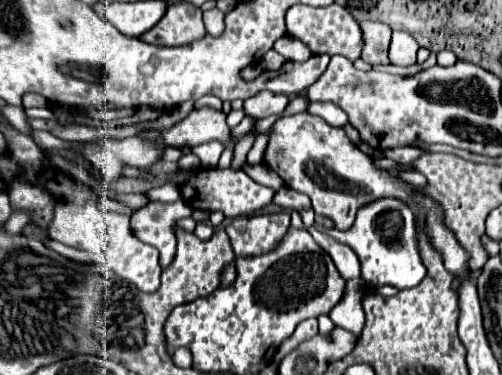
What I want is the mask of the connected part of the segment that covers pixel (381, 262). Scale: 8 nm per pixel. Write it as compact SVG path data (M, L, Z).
M380 198L366 204L366 208L358 210L354 226L346 232L336 228L330 228L326 232L338 242L348 244L358 254L362 264L362 278L372 288L380 288L384 284L396 286L398 290L414 288L426 276L426 268L420 260L416 246L414 214L408 208L408 204L404 204L398 198Z

